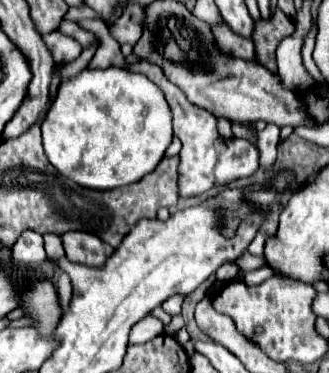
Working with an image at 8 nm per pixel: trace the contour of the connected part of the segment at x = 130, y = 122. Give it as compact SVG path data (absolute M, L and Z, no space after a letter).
M111 66L105 70L85 68L77 76L71 76L69 80L61 82L55 102L41 124L43 148L49 162L63 176L71 178L73 182L85 188L111 190L139 182L159 164L173 138L171 122L171 108L163 92L145 74L131 72L119 66Z

